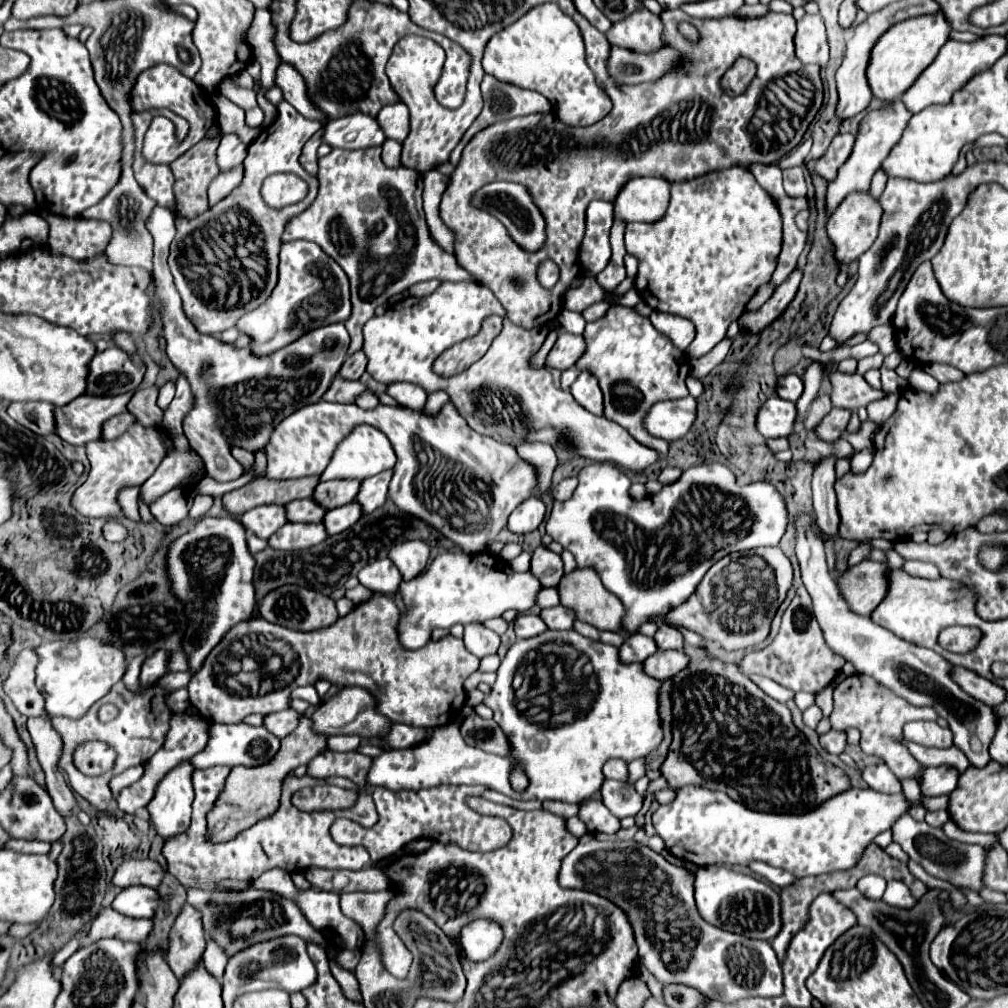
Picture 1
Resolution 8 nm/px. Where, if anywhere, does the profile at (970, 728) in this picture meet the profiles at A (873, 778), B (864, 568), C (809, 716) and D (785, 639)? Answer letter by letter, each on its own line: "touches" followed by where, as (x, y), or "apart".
A: apart
B: touches (847, 601)
C: apart
D: touches (820, 625)

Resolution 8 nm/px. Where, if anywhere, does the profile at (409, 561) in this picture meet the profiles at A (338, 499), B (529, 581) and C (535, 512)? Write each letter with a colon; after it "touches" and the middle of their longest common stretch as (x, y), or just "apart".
A: apart
B: touches (416, 576)
C: apart

